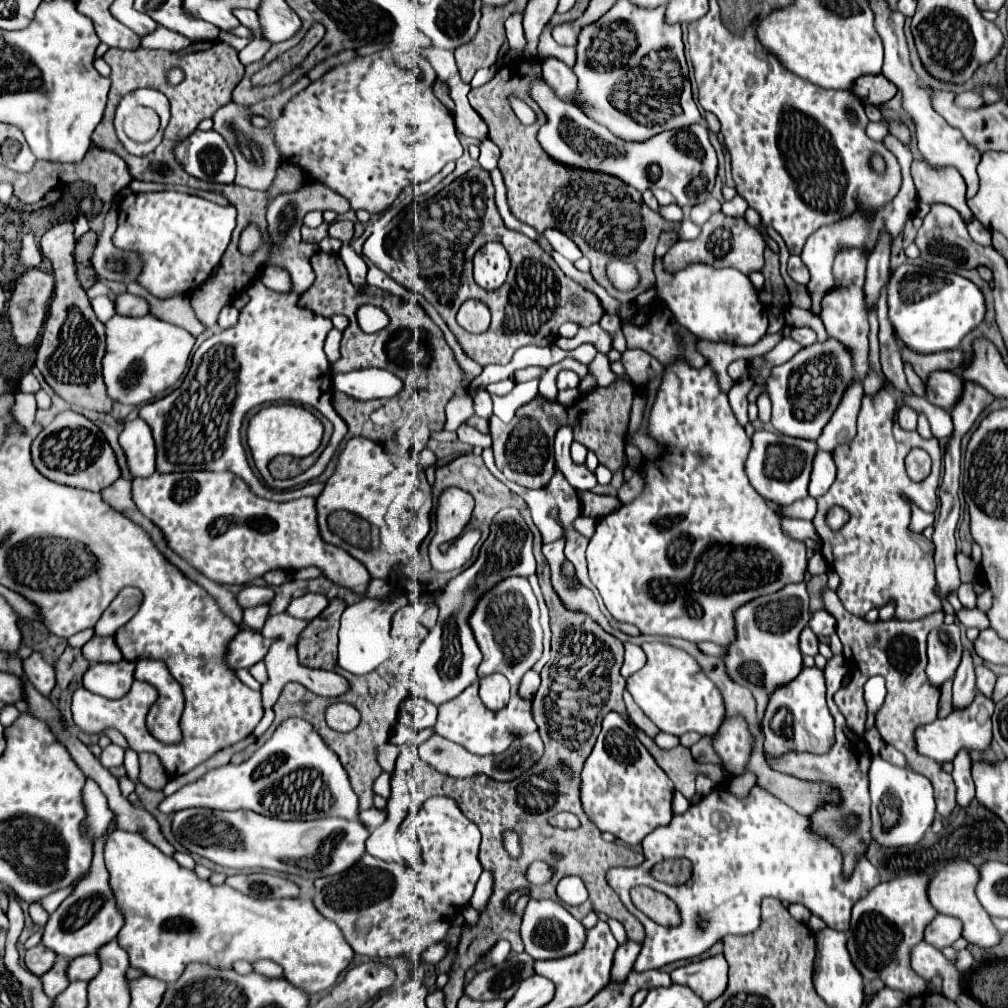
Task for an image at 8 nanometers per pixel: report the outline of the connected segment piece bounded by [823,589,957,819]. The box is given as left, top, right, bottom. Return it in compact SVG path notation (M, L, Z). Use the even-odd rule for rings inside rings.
M825 589L823 599L825 599L825 609L837 619L837 635L843 643L843 657L847 659L849 673L851 673L851 685L847 685L843 691L835 693L835 703L847 719L847 727L851 727L851 731L857 731L857 735L861 735L863 723L867 719L863 685L869 677L881 675L887 683L887 697L885 697L885 703L881 705L881 709L875 713L875 727L887 745L893 745L897 751L901 751L905 755L909 769L925 775L931 781L931 785L935 789L937 813L943 819L949 817L957 805L953 779L949 773L943 771L941 763L937 763L931 757L921 755L917 751L917 743L915 743L915 729L919 725L927 725L937 719L939 689L931 687L927 683L925 647L927 647L929 631L943 625L943 613L935 613L935 615L929 615L927 619L911 621L911 623L899 623L895 619L889 619L883 623L881 621L867 623L865 619L851 615L839 601L837 593L833 593L831 589Z

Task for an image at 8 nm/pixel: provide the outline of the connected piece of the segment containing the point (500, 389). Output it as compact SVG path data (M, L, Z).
M506 379L503 381L489 384L486 387L486 390L490 394L495 394L497 396L505 396L508 393L511 393L511 391L513 391L513 387L515 387L515 383L513 383L513 380Z

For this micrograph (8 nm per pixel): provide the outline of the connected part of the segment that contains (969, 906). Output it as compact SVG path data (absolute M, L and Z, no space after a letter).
M967 861L947 863L943 869L935 873L935 879L931 881L931 887L929 887L929 899L939 913L951 915L963 921L963 937L969 943L975 943L979 947L995 947L1001 941L1001 933L995 929L991 915L983 909L983 905L975 895L977 883L979 883L979 869L973 863L967 863Z

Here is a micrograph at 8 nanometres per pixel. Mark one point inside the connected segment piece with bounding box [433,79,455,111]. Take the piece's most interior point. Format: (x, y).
(440, 88)

